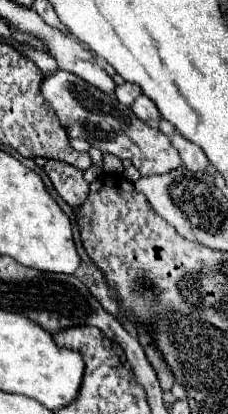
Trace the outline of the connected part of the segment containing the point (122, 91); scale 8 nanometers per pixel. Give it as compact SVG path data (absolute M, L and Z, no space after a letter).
M123 83L123 85L119 85L119 87L115 89L115 97L119 99L119 103L123 103L123 105L127 105L127 107L131 107L131 103L133 103L139 95L141 95L141 89L139 89L137 85L133 85L133 83Z

